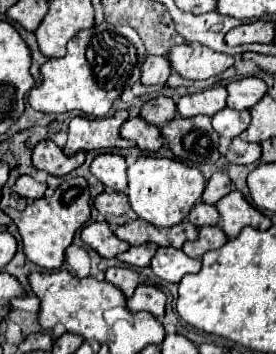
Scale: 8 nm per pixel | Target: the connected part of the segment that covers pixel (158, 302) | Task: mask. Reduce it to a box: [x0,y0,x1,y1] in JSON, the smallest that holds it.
[127,286,165,318]

